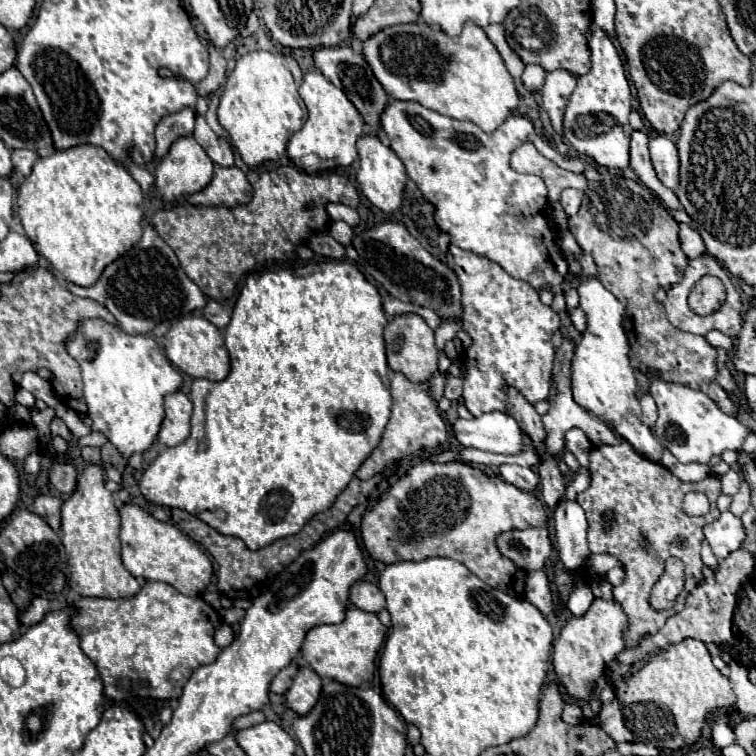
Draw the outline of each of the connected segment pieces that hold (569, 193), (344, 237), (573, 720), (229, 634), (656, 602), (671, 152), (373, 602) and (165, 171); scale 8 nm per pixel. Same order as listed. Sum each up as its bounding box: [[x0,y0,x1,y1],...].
[[561,189,583,215],[331,221,353,245],[561,703,583,725],[215,625,235,647],[649,557,685,611],[649,135,679,191],[349,581,385,613],[155,135,213,201]]

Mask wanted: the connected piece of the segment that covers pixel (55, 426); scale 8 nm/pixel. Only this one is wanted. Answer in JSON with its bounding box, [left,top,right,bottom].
[51,419,73,445]

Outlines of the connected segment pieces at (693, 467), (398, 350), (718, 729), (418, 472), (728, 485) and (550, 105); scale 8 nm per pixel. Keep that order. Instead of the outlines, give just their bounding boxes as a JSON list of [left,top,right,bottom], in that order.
[[661,449,711,483],[385,315,437,383],[713,709,735,749],[361,461,547,597],[721,469,741,495],[541,71,575,135]]

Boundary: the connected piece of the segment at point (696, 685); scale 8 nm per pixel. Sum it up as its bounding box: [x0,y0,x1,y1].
[599,639,735,751]

